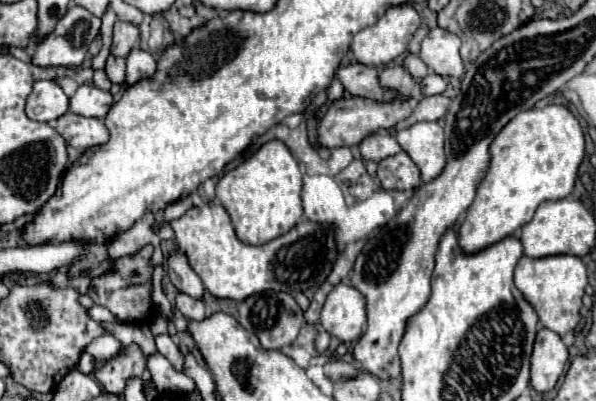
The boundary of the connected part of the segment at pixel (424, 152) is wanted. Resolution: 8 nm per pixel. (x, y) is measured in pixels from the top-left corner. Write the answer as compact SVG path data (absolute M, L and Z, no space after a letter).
M437 121L415 123L395 135L401 149L415 161L421 171L423 183L435 179L445 167L445 149L443 149L443 127Z

